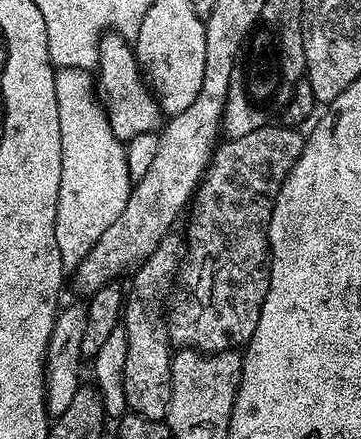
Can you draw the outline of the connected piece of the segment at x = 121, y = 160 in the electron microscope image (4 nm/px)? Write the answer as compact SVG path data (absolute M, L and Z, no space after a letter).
M84 69L56 70L63 175L59 179L59 203L55 211L55 243L59 243L59 259L66 271L77 269L87 259L91 247L99 243L103 231L123 215L131 188L125 145L111 131L109 117L91 92L94 85L94 78Z

